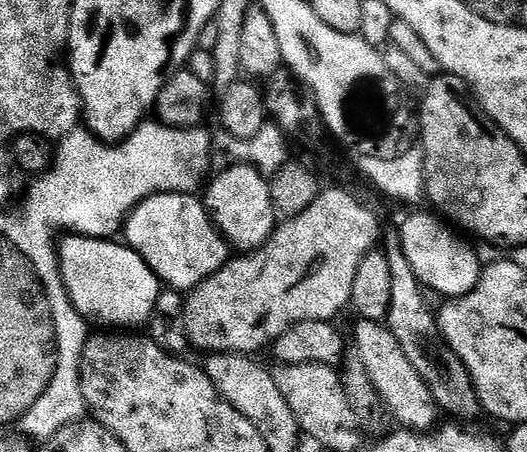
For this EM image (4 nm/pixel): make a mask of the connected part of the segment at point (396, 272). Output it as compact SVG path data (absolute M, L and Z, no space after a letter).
M399 229L385 233L382 238L382 249L386 260L390 260L390 280L392 281L391 307L388 310L386 324L394 332L398 344L402 344L410 364L422 375L422 380L430 388L434 400L440 405L445 415L453 414L453 419L481 417L480 401L478 392L472 383L470 372L466 364L450 349L440 333L440 323L437 315L428 311L424 303L425 291L421 282L416 278L414 268L411 267L403 251L403 242L400 239Z

